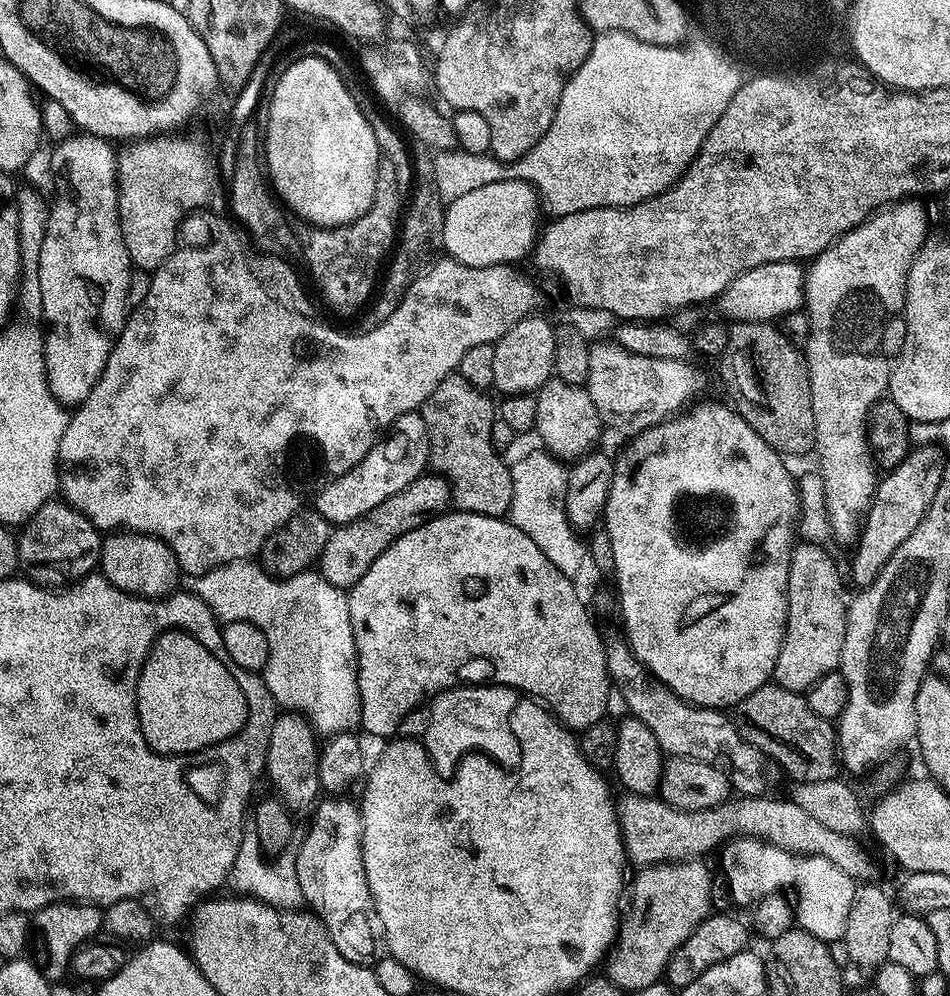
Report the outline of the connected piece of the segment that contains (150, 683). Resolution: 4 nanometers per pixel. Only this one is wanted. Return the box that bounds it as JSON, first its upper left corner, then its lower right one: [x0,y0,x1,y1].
[136,629,248,755]

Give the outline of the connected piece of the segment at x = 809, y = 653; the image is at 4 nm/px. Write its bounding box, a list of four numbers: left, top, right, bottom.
[772,543,849,693]

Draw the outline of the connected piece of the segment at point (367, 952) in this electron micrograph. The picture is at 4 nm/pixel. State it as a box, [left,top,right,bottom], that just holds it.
[295,798,386,966]

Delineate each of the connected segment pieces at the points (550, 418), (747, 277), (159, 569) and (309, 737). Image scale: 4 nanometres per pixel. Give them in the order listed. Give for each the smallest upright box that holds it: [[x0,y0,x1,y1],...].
[[534,379,602,462],[718,260,806,322],[98,530,182,600],[265,713,321,814]]

